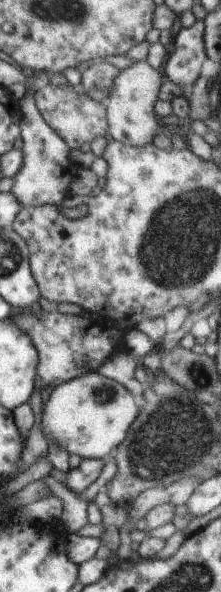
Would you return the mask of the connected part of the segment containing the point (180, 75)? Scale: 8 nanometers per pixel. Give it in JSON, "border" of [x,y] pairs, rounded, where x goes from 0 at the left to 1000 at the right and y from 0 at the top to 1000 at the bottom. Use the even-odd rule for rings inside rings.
{"border":[[[887,34],[878,42],[824,47],[796,59],[787,86],[751,103],[742,123],[796,144],[851,147],[914,127],[928,84],[928,37]]]}

